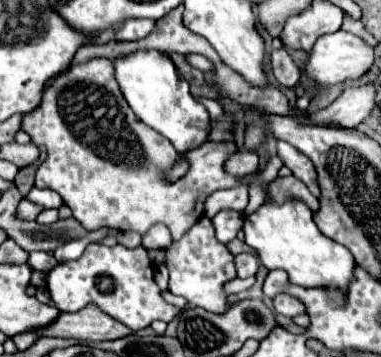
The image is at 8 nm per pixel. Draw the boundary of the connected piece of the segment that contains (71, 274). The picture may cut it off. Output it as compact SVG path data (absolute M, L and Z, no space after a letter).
M91 243L79 259L59 263L47 273L47 289L59 311L79 311L87 303L97 303L107 315L121 321L131 331L139 331L155 319L169 323L179 313L179 307L169 305L161 297L153 279L153 263L143 247L127 249L123 245L107 247L103 243Z

